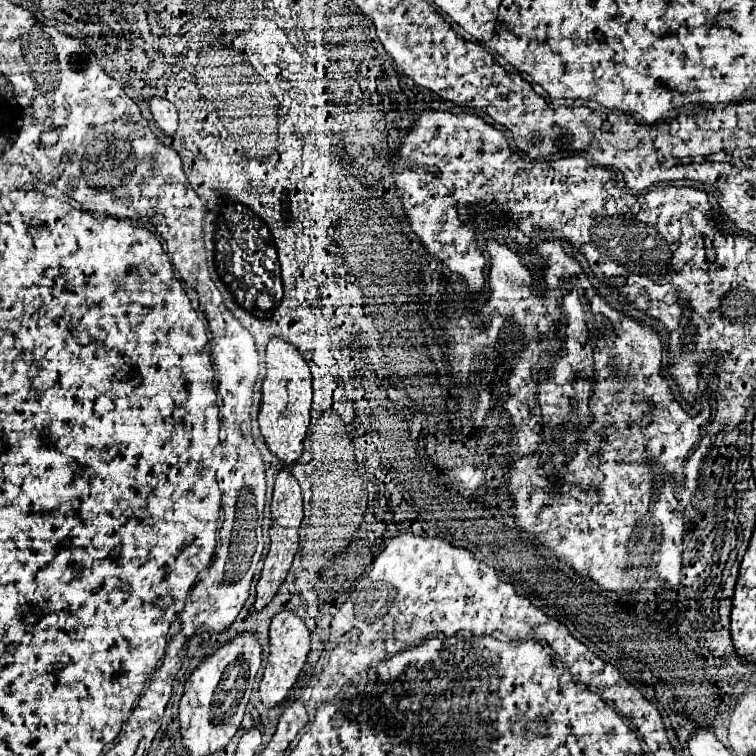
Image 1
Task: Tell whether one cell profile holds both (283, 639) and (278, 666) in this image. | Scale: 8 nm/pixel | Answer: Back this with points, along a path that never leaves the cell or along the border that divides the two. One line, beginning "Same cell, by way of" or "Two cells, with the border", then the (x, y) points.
Same cell, by way of (288, 653)

